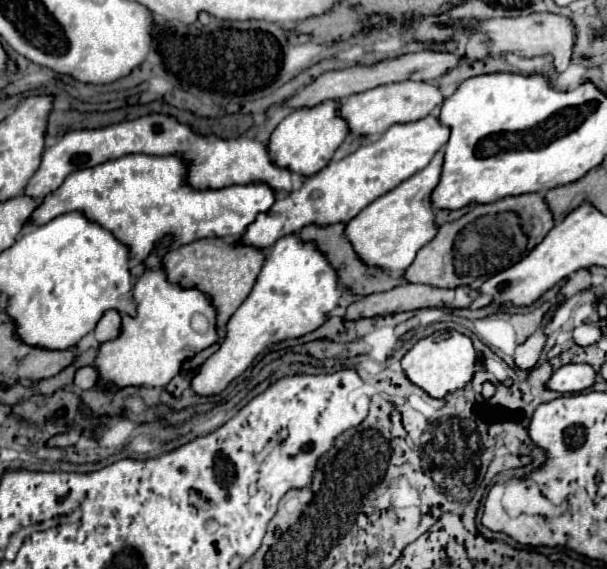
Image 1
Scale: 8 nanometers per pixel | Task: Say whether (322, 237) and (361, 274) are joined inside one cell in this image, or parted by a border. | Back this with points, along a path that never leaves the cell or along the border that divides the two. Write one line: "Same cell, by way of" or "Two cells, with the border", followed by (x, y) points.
Same cell, by way of (343, 253)

